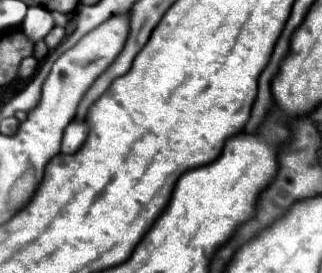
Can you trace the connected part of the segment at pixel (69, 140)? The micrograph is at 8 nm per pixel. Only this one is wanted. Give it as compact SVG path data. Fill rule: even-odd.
M72 120L72 122L66 126L66 130L64 130L62 152L64 152L64 154L76 152L76 150L84 144L86 136L88 136L88 126L86 126L86 122L76 122L76 120Z

